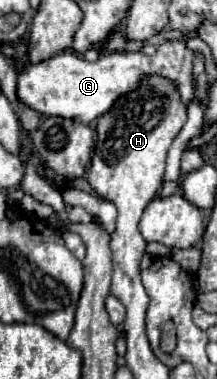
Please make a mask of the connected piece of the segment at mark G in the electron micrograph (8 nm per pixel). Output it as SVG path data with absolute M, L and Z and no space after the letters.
M164 42L158 46L158 52L154 56L146 56L142 52L110 52L100 54L96 62L88 62L82 56L66 50L38 64L20 68L16 94L24 106L44 116L62 116L78 120L82 124L90 124L98 116L106 114L118 96L134 90L144 76L160 74L176 84L182 102L188 104L194 98L192 58L194 52L188 50L184 42Z

